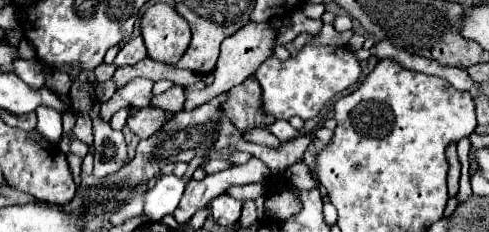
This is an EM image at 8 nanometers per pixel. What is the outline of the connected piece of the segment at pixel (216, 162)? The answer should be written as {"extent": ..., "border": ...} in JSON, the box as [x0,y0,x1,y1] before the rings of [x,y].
{"extent":[202,159,232,173],"border":[[[208,159],[208,161],[202,163],[202,167],[204,167],[206,173],[218,173],[218,171],[222,171],[226,167],[232,167],[232,163],[228,163],[224,159]]]}

